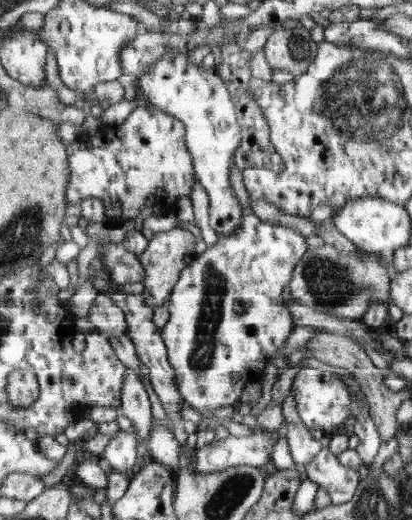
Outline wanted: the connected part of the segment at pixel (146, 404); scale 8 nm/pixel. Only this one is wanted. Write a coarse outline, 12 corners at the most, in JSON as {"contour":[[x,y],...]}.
{"contour":[[134,368],[126,374],[120,413],[139,440],[151,438],[152,402]]}

